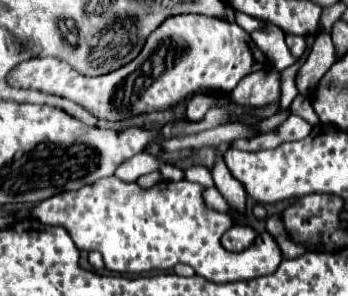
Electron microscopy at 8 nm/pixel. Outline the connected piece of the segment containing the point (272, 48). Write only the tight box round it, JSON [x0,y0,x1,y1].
[250,22,300,70]

